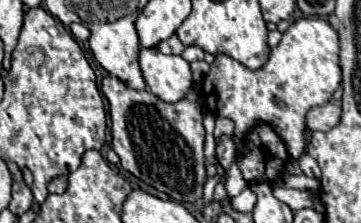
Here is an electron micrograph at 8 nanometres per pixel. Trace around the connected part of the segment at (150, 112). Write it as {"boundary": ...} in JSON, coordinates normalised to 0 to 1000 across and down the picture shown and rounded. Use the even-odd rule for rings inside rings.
{"boundary":[[[296,341],[280,359],[280,413],[302,448],[313,673],[324,682],[335,744],[490,906],[557,897],[573,807],[562,700],[568,574],[562,475],[551,466],[540,395],[529,395],[507,448],[463,466],[407,404],[374,413],[330,350]]]}

